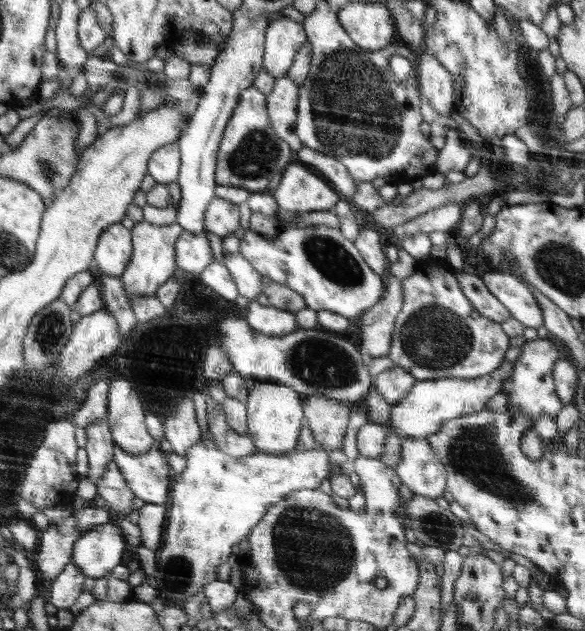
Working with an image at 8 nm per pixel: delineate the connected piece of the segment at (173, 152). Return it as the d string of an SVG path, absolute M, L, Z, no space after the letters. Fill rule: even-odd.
M174 141L161 146L154 154L151 154L146 166L146 174L152 176L156 183L167 186L170 182L177 180L180 165L179 144Z

